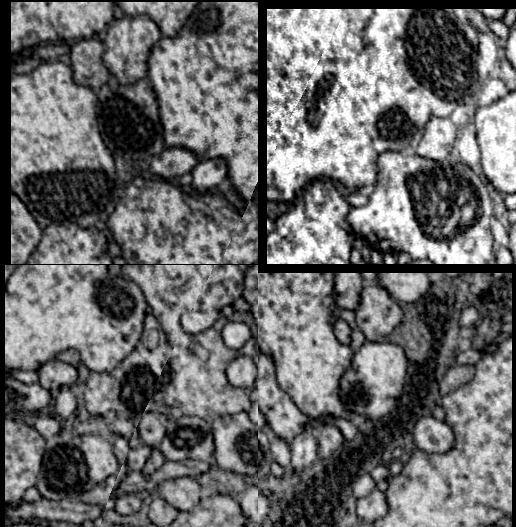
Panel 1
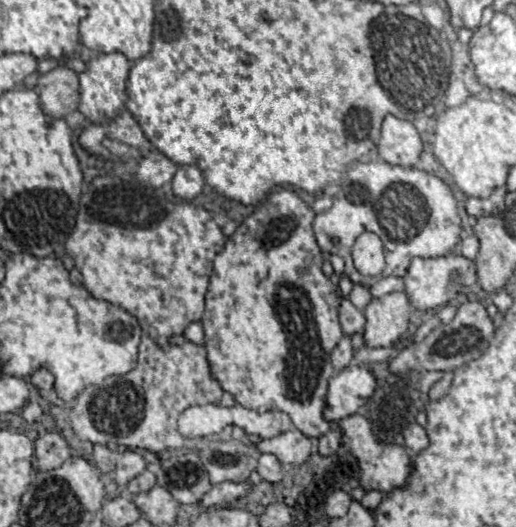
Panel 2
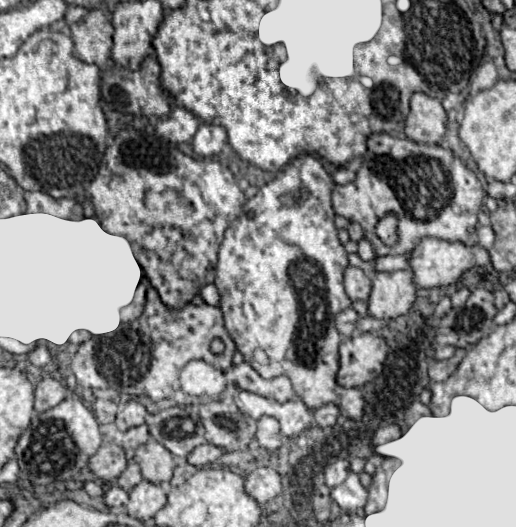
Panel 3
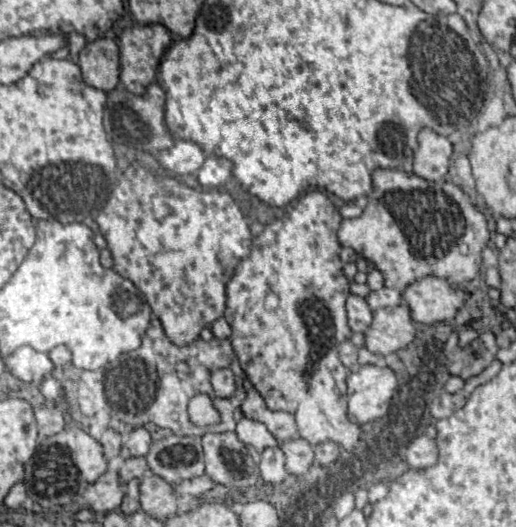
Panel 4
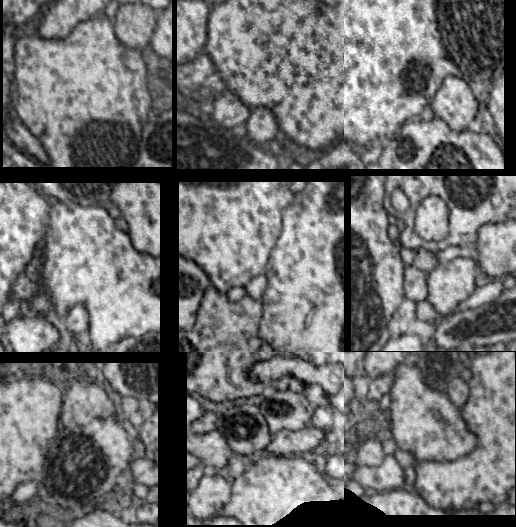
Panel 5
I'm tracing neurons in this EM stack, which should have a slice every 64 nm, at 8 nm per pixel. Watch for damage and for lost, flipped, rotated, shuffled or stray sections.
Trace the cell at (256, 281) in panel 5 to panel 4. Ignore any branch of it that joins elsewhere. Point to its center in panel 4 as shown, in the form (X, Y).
(221, 329)

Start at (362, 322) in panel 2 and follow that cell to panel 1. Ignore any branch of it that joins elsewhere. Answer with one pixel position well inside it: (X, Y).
(349, 283)

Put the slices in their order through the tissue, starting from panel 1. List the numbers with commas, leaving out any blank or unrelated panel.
1, 4, 3, 2, 5

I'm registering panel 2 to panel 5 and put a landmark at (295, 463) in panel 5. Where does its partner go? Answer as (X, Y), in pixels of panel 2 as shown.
(243, 510)

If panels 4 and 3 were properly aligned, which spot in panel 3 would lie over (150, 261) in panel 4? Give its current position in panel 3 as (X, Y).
(142, 231)

